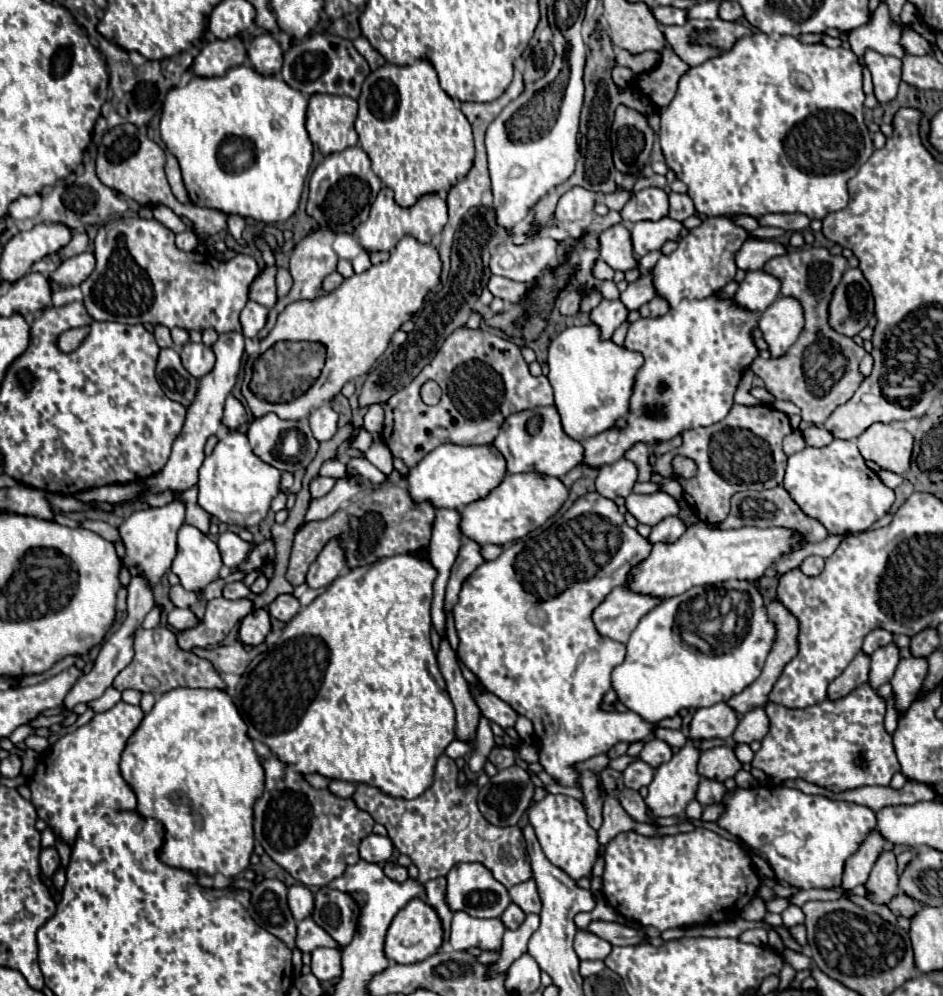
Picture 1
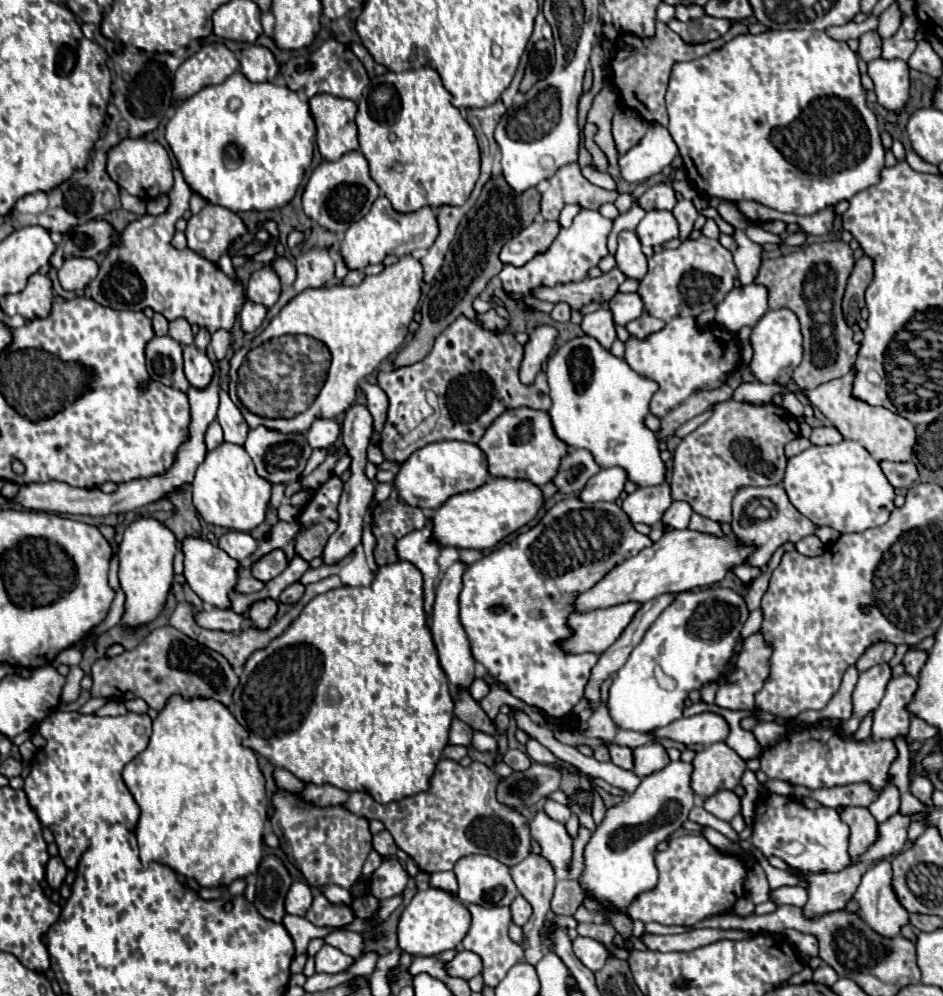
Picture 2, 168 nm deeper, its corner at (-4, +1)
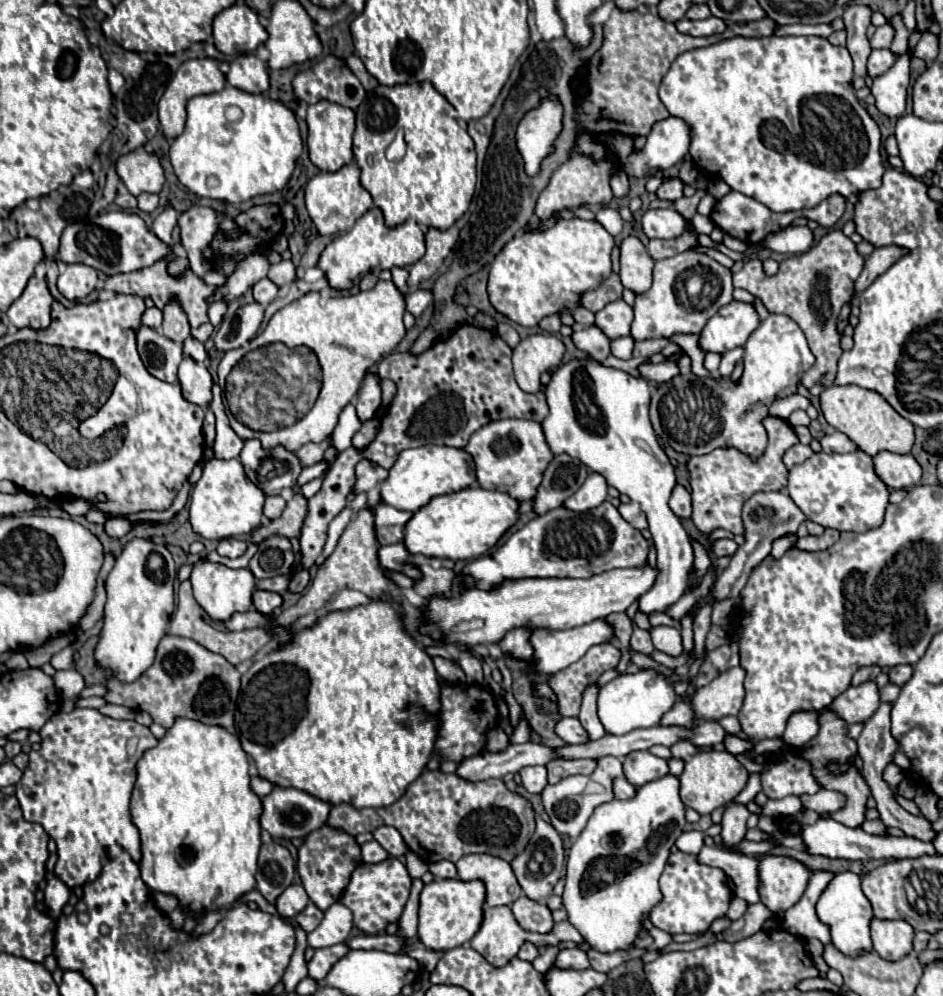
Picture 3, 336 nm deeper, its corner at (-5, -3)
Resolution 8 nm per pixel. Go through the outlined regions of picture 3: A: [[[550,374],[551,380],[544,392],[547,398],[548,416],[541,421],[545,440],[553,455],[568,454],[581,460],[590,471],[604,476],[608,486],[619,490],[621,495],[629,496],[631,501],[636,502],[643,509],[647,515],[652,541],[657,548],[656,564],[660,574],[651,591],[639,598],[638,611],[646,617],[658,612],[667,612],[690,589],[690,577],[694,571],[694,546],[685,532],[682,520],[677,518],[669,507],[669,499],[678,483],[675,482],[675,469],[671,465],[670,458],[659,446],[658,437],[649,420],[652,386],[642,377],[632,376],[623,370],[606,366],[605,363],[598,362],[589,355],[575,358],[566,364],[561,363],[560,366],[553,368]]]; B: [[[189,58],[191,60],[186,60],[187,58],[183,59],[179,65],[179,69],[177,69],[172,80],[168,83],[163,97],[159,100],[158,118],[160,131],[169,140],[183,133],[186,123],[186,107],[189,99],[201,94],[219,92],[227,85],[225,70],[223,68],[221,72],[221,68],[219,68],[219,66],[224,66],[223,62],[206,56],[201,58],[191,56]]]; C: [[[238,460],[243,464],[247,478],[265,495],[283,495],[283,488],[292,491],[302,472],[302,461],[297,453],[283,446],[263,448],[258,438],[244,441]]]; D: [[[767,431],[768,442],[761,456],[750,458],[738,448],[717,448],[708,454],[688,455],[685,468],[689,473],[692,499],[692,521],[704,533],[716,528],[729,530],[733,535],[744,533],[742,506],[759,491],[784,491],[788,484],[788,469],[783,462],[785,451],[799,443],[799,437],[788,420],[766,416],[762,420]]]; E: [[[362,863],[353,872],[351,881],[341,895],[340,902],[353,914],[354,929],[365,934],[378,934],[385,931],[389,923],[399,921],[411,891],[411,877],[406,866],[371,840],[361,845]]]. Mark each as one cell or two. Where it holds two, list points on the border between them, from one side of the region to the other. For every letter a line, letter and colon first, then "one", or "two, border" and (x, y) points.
A: one
B: one
C: one
D: one
E: two, border (390, 856), (376, 863), (362, 863)

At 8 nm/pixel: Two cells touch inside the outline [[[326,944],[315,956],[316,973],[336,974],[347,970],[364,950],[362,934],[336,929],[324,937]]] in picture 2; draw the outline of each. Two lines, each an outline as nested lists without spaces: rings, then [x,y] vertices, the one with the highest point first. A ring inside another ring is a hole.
[[[336,929],[324,937],[326,944],[338,948],[351,958],[358,958],[364,950],[365,942],[362,934],[354,931]]]
[[[324,944],[315,956],[315,970],[316,973],[336,974],[352,966],[355,962],[354,959],[338,950],[338,948],[334,948],[330,944]]]

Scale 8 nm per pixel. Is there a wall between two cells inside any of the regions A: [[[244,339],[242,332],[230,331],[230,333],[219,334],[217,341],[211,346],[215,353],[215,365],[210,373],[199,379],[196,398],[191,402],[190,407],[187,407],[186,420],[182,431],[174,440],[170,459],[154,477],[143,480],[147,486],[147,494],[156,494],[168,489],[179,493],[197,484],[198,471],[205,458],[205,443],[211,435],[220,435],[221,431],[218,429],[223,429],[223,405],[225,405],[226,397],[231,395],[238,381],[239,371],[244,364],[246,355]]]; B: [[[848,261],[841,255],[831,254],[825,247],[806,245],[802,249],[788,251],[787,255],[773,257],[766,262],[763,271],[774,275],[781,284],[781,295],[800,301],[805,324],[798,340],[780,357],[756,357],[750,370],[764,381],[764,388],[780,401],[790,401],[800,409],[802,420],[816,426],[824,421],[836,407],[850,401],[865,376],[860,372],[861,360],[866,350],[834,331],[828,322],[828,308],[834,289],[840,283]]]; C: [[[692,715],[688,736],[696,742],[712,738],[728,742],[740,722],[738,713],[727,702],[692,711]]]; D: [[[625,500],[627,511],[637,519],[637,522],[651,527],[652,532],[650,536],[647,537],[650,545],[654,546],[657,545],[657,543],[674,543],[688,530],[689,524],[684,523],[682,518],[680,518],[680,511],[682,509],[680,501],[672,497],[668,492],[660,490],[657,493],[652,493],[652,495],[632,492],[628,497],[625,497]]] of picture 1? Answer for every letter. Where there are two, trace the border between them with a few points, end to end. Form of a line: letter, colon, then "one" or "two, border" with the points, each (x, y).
A: one
B: one
C: one
D: two, border (679, 518), (677, 516), (666, 516), (651, 527)

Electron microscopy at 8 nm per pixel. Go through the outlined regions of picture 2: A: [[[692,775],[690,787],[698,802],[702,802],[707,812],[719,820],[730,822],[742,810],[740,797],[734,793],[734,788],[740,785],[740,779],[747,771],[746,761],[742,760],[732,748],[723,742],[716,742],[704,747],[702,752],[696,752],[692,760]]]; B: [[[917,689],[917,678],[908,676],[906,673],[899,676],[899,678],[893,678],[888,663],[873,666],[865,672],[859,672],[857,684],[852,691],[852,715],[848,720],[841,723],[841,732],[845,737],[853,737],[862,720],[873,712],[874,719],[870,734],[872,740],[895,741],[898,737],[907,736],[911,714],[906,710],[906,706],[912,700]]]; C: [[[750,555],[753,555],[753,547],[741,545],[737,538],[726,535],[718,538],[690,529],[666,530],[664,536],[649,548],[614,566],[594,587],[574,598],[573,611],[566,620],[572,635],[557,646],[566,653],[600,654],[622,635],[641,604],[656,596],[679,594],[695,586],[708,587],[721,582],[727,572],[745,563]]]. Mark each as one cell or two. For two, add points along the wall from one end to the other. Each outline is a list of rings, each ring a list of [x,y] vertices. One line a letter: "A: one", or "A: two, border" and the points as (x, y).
A: two, border (732, 791), (730, 789), (721, 789), (708, 796), (702, 802)
B: two, border (892, 677), (887, 682), (881, 700), (873, 711)
C: two, border (640, 604), (636, 601), (626, 601), (582, 613), (572, 611)

